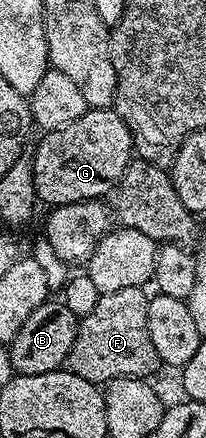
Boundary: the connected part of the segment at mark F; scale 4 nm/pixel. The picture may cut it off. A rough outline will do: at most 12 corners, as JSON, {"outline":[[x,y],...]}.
{"outline":[[147,292],[99,294],[68,369],[84,381],[150,377]]}

